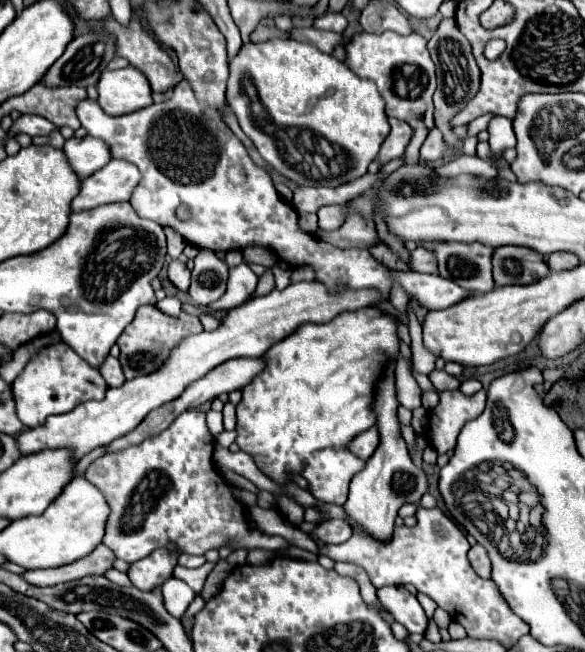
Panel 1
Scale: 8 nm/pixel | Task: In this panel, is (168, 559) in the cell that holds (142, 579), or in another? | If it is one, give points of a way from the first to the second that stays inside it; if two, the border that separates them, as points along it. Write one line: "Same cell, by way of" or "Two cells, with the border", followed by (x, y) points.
Same cell, by way of (153, 571)

